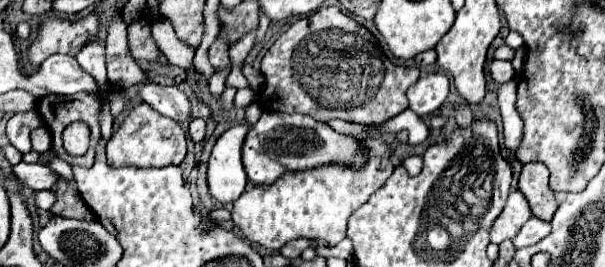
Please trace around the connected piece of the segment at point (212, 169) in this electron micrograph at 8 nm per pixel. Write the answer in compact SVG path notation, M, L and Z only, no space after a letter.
M251 104L247 108L247 124L234 126L224 132L212 149L207 162L207 186L209 186L209 194L219 204L233 204L243 194L243 190L247 186L247 176L245 176L245 170L243 170L243 164L241 164L242 146L247 132L257 122L259 116L261 116L261 108L257 104Z

